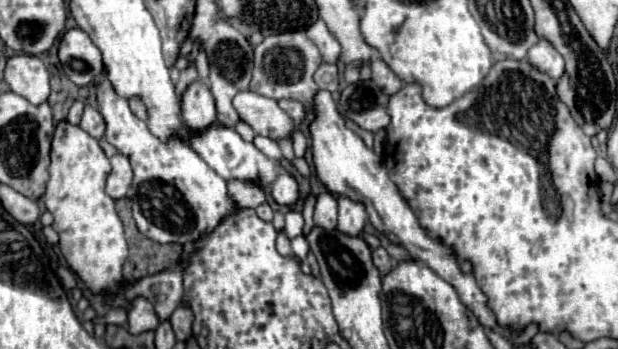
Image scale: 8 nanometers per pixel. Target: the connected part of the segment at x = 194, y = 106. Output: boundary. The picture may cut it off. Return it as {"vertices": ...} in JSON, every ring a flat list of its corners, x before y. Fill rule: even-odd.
{"vertices":[[194,82,182,96,182,122,192,134,204,132,208,126,216,124,216,104,214,98,202,82]]}

